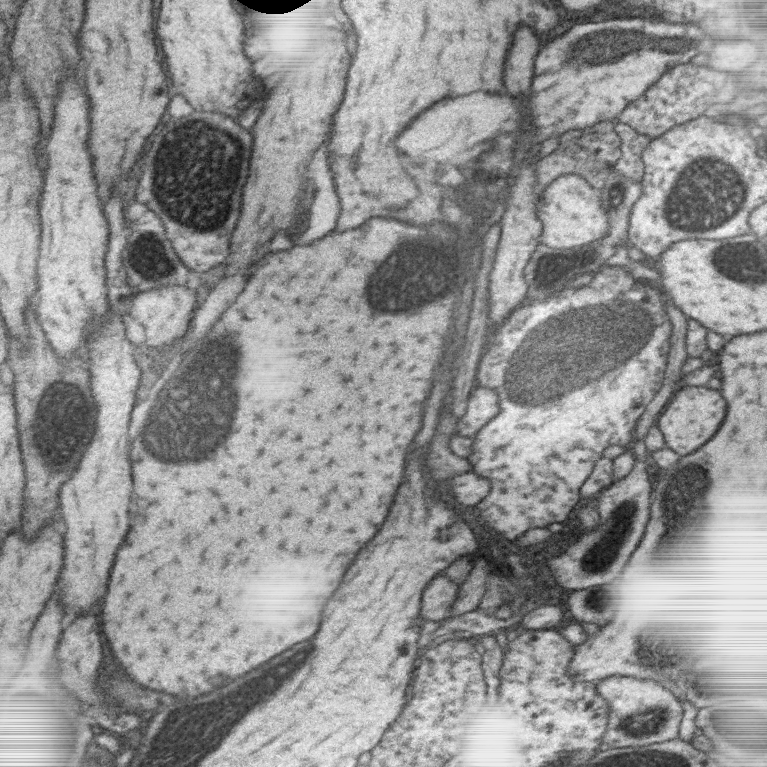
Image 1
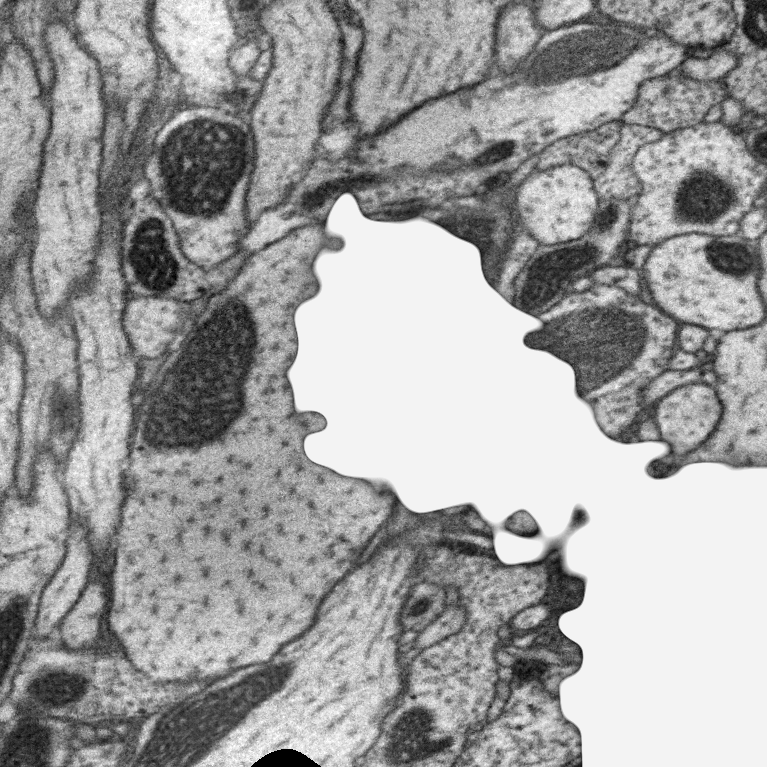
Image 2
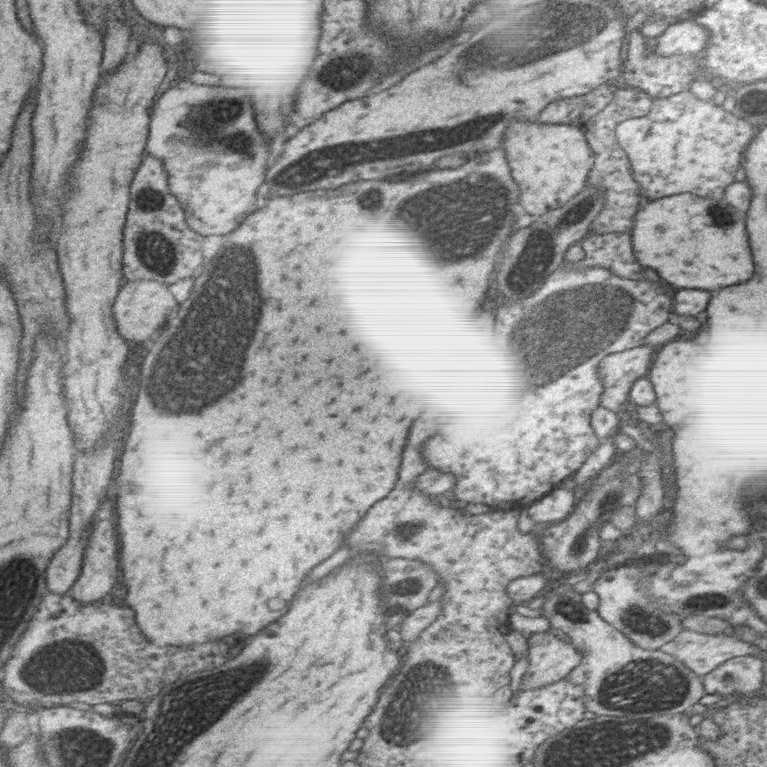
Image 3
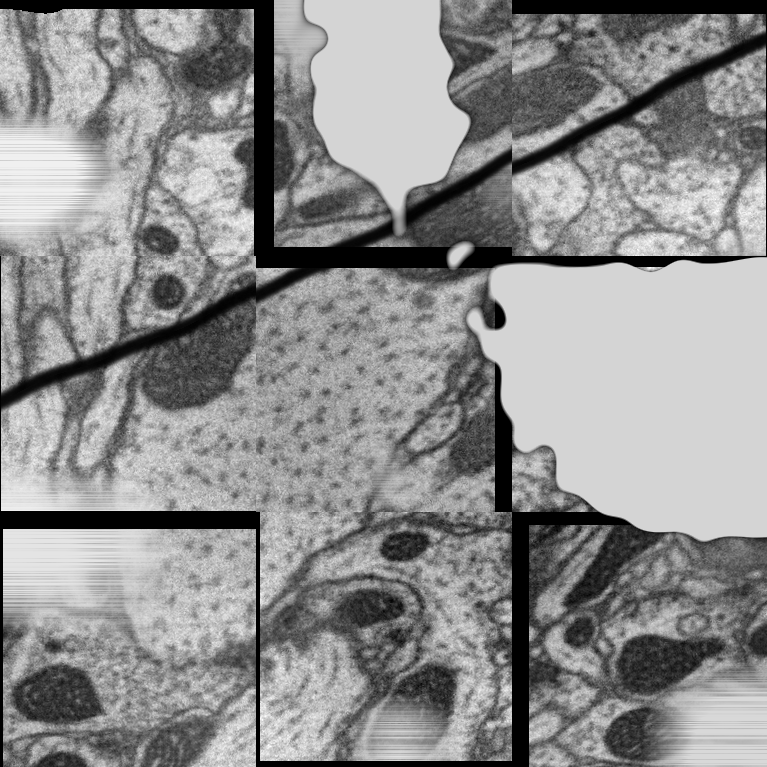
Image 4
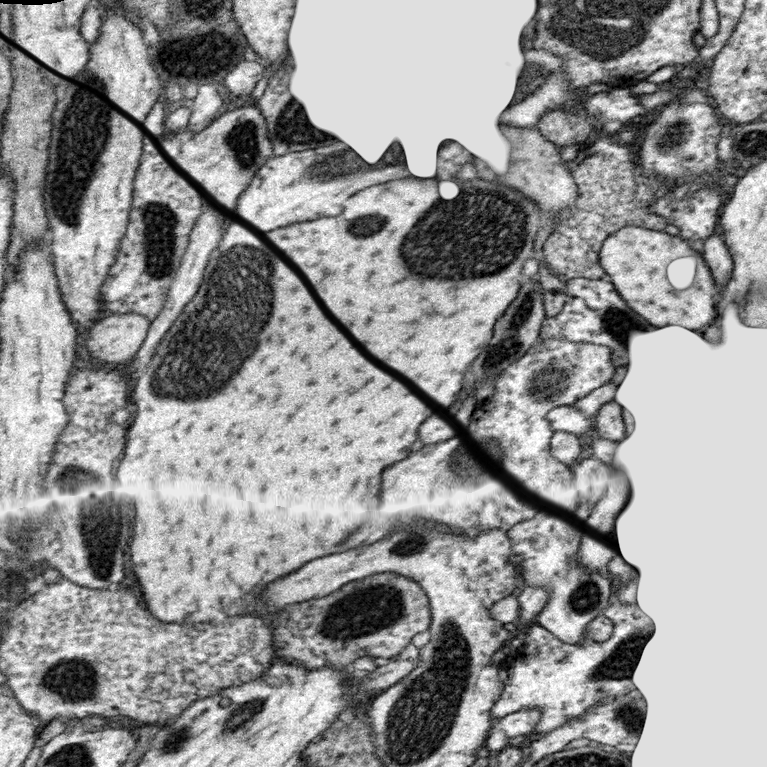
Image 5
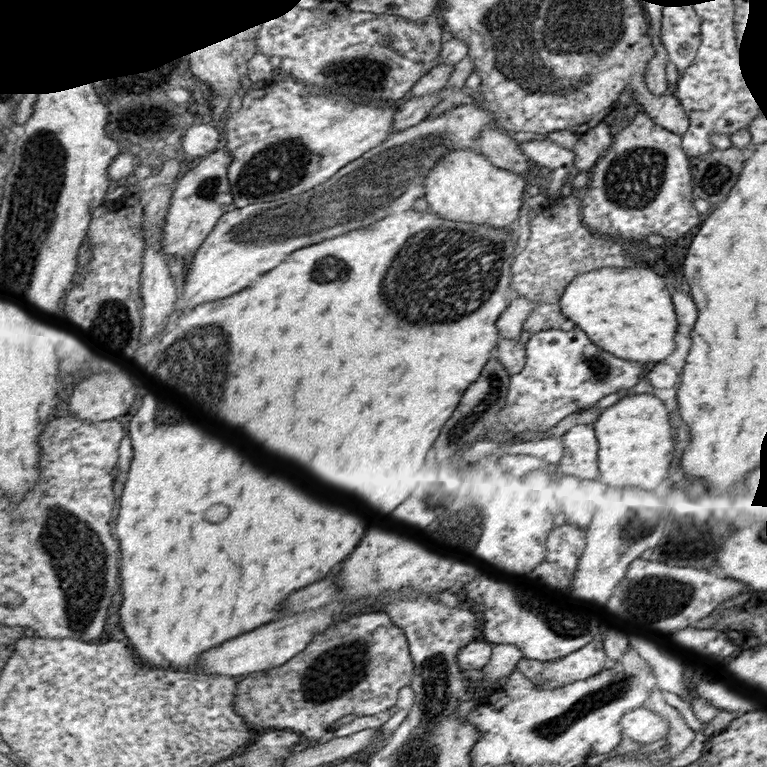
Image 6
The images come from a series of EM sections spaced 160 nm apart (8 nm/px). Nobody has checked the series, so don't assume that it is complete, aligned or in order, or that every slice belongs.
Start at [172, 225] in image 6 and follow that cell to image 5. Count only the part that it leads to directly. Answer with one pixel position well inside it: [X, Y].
[209, 173]

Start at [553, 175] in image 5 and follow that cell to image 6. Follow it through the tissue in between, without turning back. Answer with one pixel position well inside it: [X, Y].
[466, 185]

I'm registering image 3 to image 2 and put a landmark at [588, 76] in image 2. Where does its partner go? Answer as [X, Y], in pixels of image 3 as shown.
[580, 42]

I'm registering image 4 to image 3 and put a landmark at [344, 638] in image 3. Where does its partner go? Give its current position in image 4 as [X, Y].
[339, 656]

